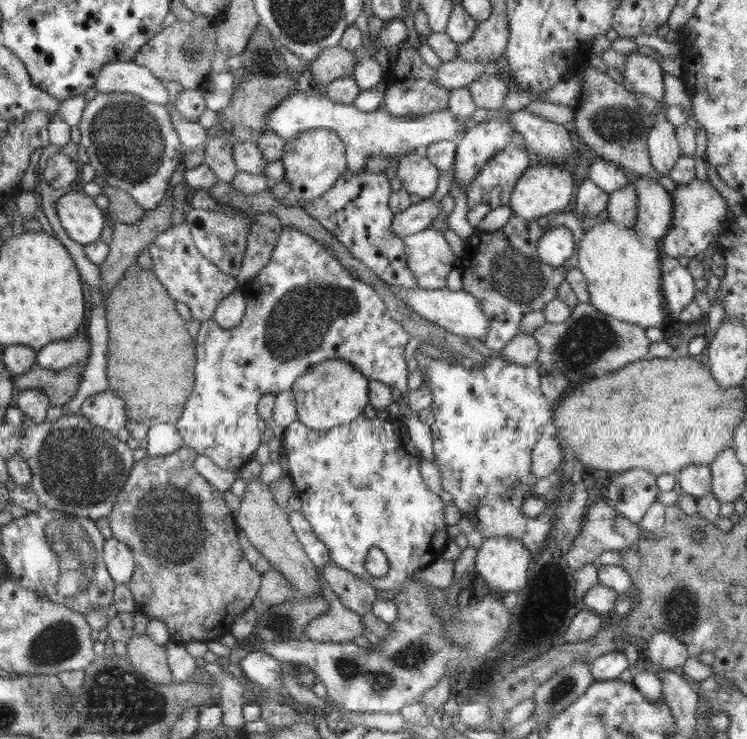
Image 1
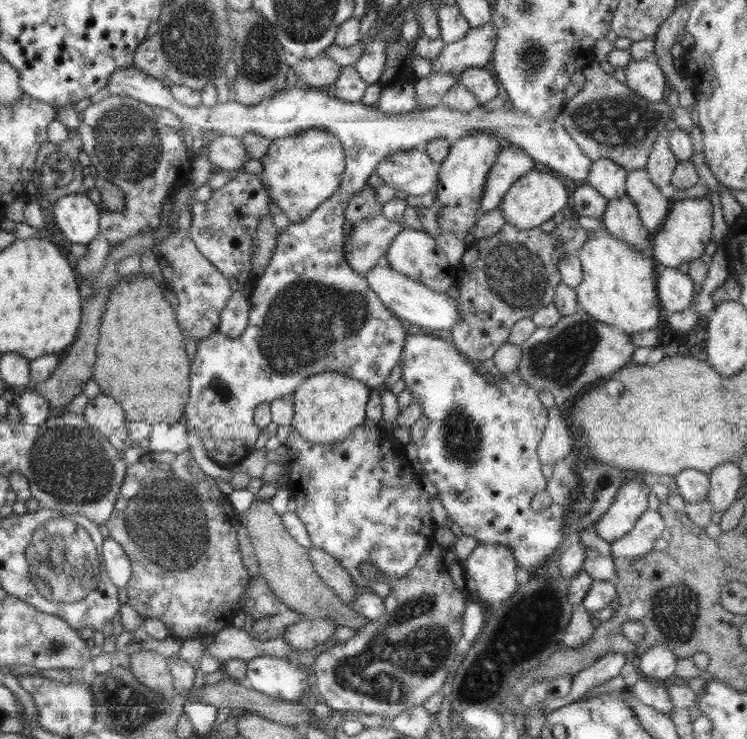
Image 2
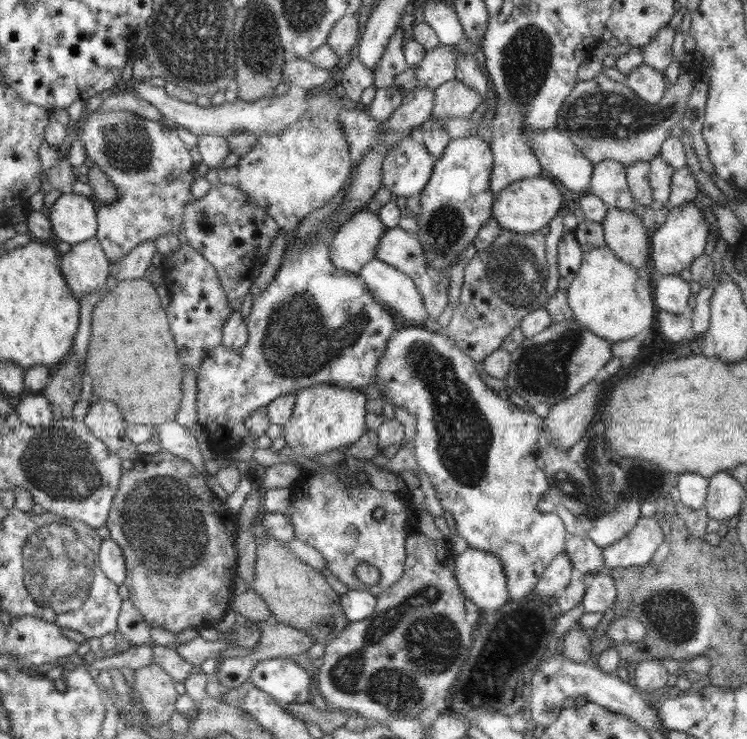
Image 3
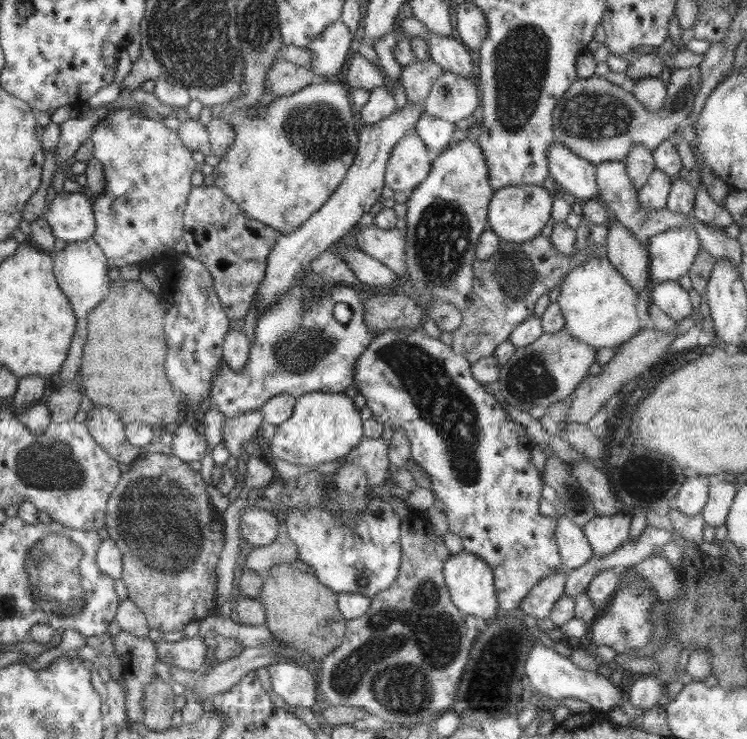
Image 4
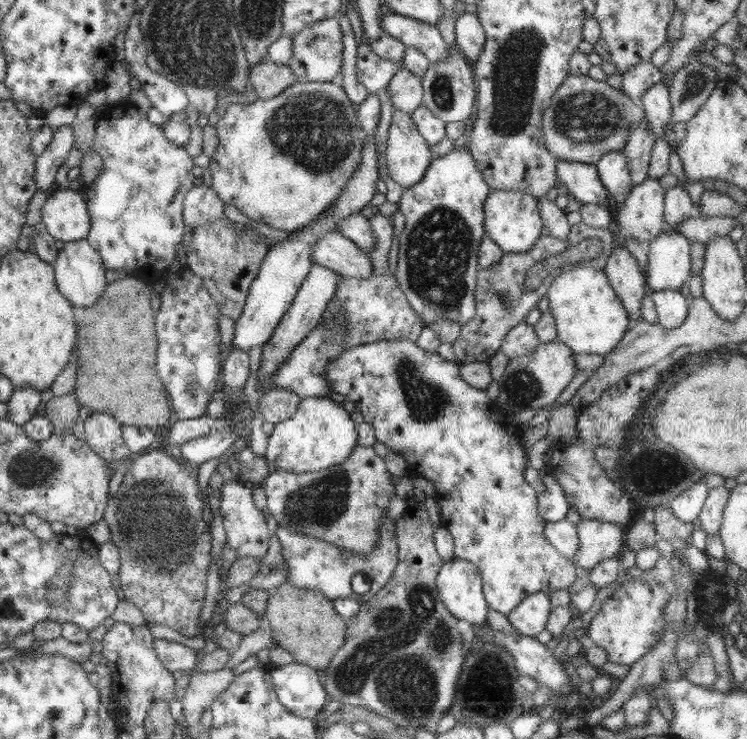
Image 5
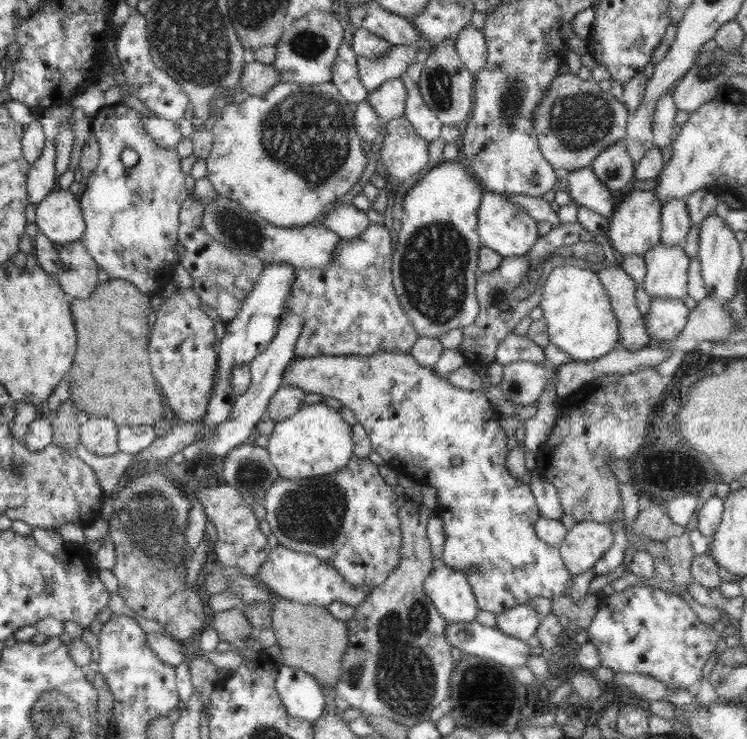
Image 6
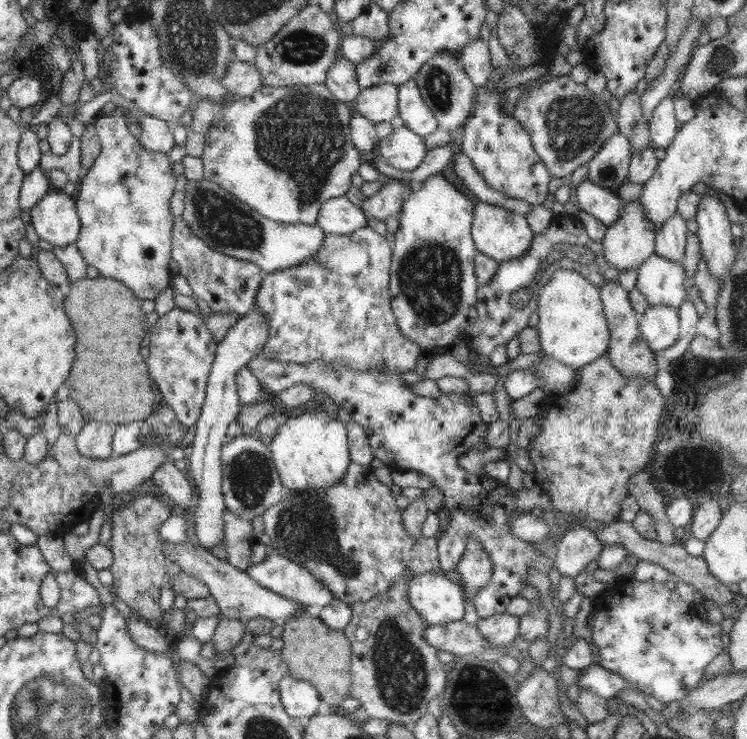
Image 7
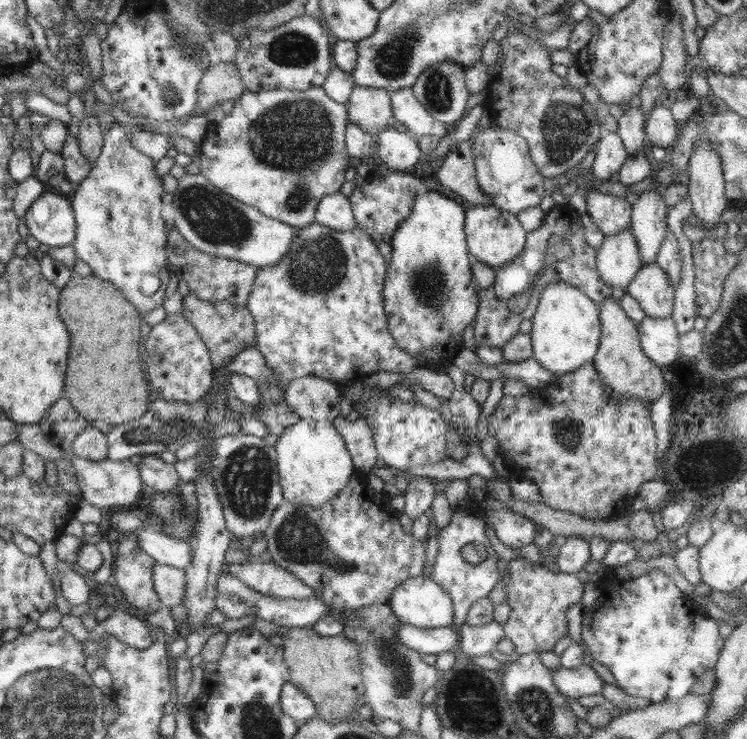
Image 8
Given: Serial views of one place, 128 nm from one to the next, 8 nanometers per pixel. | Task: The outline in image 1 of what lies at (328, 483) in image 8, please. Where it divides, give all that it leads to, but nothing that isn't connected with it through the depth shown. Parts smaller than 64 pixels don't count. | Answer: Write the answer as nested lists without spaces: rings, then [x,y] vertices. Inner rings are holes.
[[[337,358],[311,366],[294,381],[291,388],[297,408],[297,420],[318,433],[356,420],[369,403],[368,383],[369,380],[359,370],[349,362]]]

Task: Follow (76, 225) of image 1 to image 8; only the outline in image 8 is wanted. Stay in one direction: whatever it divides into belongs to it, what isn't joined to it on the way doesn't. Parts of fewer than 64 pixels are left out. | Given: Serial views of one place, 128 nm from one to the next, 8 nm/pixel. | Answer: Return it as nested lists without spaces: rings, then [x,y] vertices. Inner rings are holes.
[[[45,190],[27,208],[25,218],[30,235],[39,243],[46,244],[48,247],[63,247],[74,243],[76,223],[69,197],[54,195]]]

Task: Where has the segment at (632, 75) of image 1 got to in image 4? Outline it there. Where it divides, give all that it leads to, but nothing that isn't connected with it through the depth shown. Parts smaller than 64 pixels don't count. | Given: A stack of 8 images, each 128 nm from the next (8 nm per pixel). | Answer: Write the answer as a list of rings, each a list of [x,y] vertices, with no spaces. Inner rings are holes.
[[[647,76],[646,78],[632,79],[632,84],[627,86],[628,91],[644,106],[646,111],[656,112],[662,109],[666,99],[666,78]]]

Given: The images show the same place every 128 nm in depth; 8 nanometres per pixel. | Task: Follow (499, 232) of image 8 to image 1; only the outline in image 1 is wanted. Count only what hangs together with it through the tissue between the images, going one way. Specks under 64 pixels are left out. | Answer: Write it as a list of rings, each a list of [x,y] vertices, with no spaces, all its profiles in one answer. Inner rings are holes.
[[[541,161],[539,165],[528,167],[515,184],[509,200],[509,207],[513,214],[524,220],[536,221],[541,216],[547,216],[555,210],[562,210],[570,204],[570,198],[574,194],[574,179],[572,173],[562,169],[562,164],[551,164]]]

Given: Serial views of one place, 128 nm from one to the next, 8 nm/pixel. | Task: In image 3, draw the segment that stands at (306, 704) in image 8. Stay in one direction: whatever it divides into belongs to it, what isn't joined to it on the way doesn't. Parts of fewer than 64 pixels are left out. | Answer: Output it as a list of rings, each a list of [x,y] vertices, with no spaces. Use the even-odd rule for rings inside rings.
[[[269,658],[256,663],[249,679],[254,686],[269,694],[275,701],[288,704],[304,704],[310,696],[309,688],[314,684],[310,674],[298,663],[288,658]]]

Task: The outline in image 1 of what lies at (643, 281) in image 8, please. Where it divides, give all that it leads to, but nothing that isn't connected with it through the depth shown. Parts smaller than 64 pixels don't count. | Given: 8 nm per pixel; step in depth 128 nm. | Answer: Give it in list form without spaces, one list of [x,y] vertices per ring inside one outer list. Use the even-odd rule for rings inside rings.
[[[695,177],[688,184],[678,184],[673,198],[673,217],[668,232],[659,244],[661,254],[668,255],[670,258],[686,256],[695,258],[700,252],[709,254],[706,250],[712,242],[718,241],[718,234],[726,228],[726,201],[716,191],[712,183],[706,179],[702,181]]]

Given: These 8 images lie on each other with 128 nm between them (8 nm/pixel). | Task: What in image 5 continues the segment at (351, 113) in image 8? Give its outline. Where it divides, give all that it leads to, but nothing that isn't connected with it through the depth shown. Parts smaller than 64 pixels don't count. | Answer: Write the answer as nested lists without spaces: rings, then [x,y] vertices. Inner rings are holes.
[[[401,67],[396,71],[392,80],[387,84],[392,106],[395,110],[401,110],[411,114],[414,109],[423,105],[424,87],[422,76],[412,74],[409,70]]]

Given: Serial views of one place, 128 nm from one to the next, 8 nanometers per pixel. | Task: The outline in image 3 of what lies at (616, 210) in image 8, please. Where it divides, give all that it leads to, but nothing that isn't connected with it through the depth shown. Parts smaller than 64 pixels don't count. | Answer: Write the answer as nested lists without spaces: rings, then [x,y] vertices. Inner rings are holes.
[[[555,127],[546,130],[525,130],[527,142],[541,164],[562,186],[577,193],[587,193],[593,173],[590,162],[568,135]]]

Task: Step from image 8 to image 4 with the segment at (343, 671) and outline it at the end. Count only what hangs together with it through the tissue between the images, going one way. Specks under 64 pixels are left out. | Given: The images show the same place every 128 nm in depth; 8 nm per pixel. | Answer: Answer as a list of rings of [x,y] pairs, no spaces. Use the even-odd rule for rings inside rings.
[[[280,563],[271,566],[263,574],[262,582],[259,596],[265,606],[265,624],[273,638],[318,661],[332,653],[342,642],[347,619],[337,607],[337,594],[320,583],[314,574],[291,567],[291,563]]]

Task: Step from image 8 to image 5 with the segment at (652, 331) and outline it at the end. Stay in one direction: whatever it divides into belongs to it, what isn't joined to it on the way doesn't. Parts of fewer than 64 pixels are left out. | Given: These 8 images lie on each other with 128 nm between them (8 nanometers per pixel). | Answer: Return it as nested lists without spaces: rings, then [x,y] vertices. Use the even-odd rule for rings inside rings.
[[[658,290],[651,294],[657,312],[657,322],[664,328],[680,326],[687,317],[689,306],[678,290]]]

